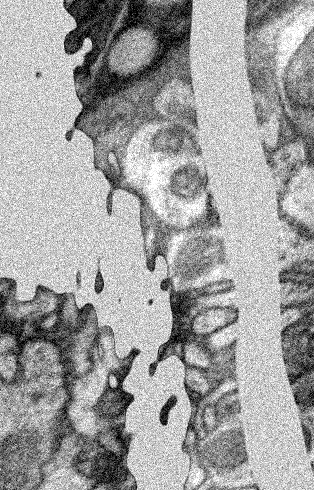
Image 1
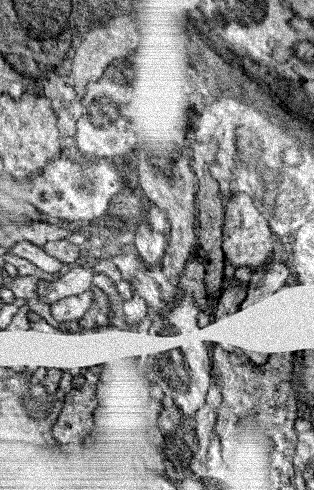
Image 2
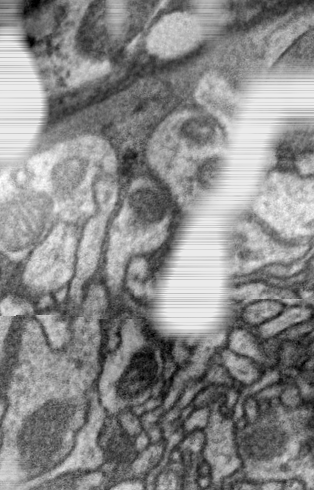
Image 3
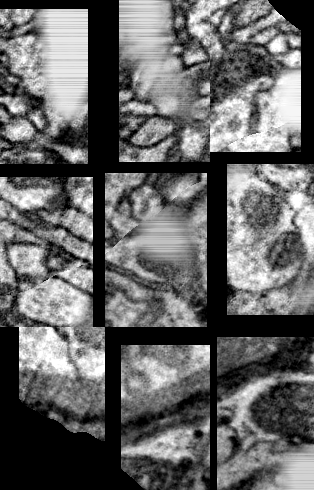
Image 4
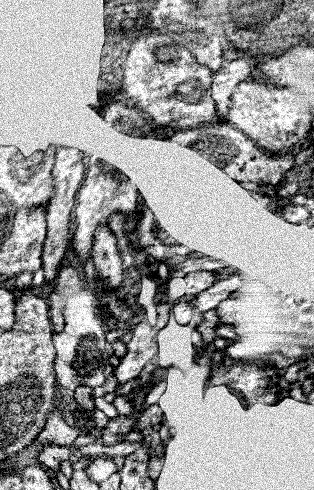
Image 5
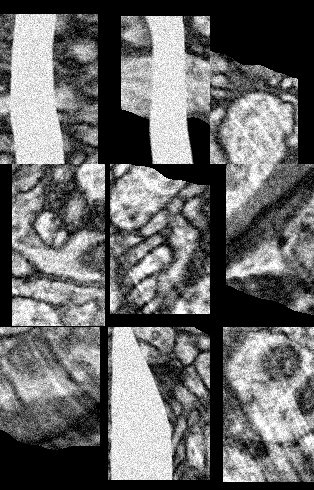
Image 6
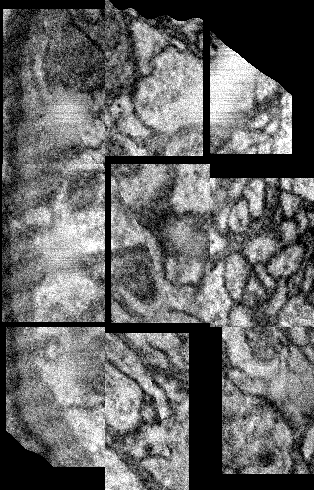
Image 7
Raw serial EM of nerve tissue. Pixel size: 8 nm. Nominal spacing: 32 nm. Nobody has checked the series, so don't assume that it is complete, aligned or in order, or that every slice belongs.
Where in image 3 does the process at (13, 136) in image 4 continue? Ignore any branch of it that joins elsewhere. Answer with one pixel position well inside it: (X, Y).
(216, 341)

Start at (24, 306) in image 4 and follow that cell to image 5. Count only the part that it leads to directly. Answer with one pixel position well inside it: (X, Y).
(21, 253)

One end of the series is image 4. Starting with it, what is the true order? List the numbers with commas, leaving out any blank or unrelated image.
4, 7, 6, 2, 3, 1, 5

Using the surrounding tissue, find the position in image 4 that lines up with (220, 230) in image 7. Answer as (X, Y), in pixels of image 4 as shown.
(199, 129)

